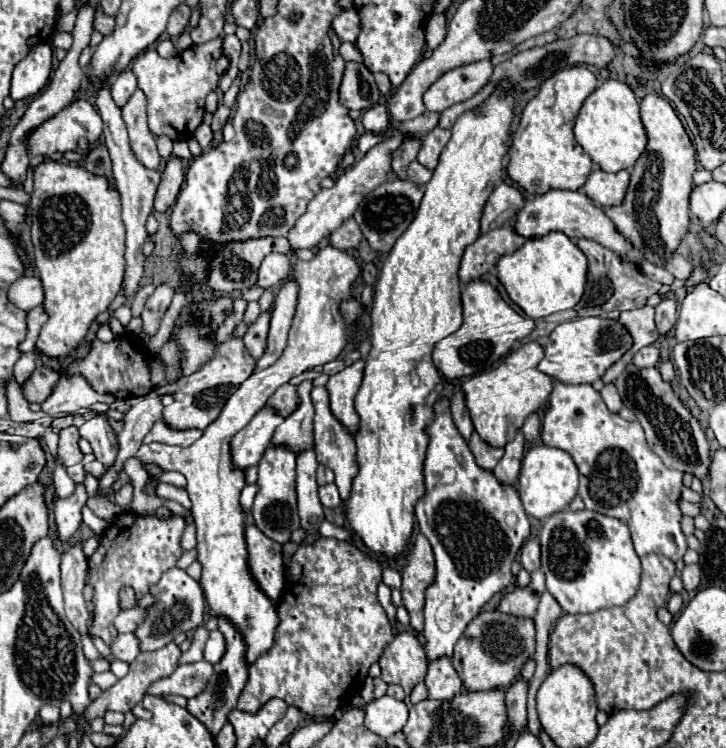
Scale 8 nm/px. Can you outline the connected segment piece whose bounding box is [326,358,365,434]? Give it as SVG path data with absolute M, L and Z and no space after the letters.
M360 358L352 365L330 376L326 390L330 394L332 414L354 434L358 428L358 414L354 410L354 396L363 379L365 360Z

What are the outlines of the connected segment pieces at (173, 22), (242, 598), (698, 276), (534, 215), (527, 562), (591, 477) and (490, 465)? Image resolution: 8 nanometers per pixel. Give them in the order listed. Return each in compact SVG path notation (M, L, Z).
M180 4L180 6L172 12L172 16L170 16L166 32L168 32L170 36L180 36L180 34L186 30L188 20L190 20L190 8L188 8L186 4Z
M330 244L322 246L316 256L308 262L298 260L294 266L294 278L300 284L300 294L298 294L298 306L296 306L296 314L292 320L292 328L288 334L288 346L282 352L282 356L268 366L262 372L252 374L248 380L244 380L244 384L228 398L228 402L224 404L218 420L214 424L210 424L204 430L204 436L200 440L196 440L190 448L172 448L168 444L142 444L136 458L140 462L154 462L158 464L162 470L178 470L186 476L188 484L188 496L192 500L192 514L194 514L194 524L196 524L196 532L198 532L198 562L202 564L202 590L204 590L204 598L208 604L208 614L214 618L222 618L226 616L226 620L230 620L238 632L242 632L242 640L246 640L246 662L254 664L254 660L258 660L258 656L262 656L262 652L268 652L274 646L274 632L278 628L278 612L276 612L276 602L270 600L260 588L258 582L254 580L254 576L250 576L250 566L246 560L246 536L244 536L244 528L246 528L246 512L240 506L240 490L244 488L246 480L244 480L244 470L234 468L232 462L232 452L230 452L230 440L234 438L236 432L240 432L250 420L252 416L266 404L266 400L286 382L290 382L290 378L302 374L306 368L316 368L322 366L330 360L334 360L342 348L344 348L344 340L346 340L346 324L340 316L340 300L346 298L360 274L360 266L358 262L342 250L332 248Z
M696 266L696 268L692 270L692 274L690 274L690 278L684 282L684 286L686 286L686 288L692 288L694 284L706 282L706 278L708 278L708 270L706 270L704 266Z
M548 190L544 194L538 194L532 200L526 200L524 208L518 212L514 224L512 224L514 232L520 234L522 238L534 238L534 236L544 236L550 232L564 232L566 236L570 236L572 240L580 240L580 238L590 238L600 242L602 246L614 250L620 258L628 258L628 248L630 244L626 242L626 238L614 228L612 220L600 210L596 208L588 196L580 194L580 192L572 192L572 190Z
M530 538L528 542L524 542L524 546L520 550L520 564L528 572L540 570L540 544L538 544L538 538Z
M554 382L554 390L550 394L550 408L542 422L542 442L546 446L558 446L574 458L580 470L578 496L584 500L588 510L618 518L628 524L634 550L640 558L646 554L662 554L672 562L682 560L684 552L688 550L686 536L680 530L682 512L678 508L678 498L682 492L682 472L670 470L662 464L662 460L648 448L642 426L638 422L628 422L618 414L612 414L606 408L602 396L590 384L574 386Z
M476 432L472 434L468 446L470 446L470 450L472 450L474 458L476 458L476 464L478 464L480 468L488 470L488 472L492 472L492 470L496 468L498 460L502 458L502 452L504 452L502 448L492 448L492 446L488 446L486 442L482 442Z

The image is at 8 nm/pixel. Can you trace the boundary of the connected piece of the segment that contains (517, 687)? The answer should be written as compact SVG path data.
M520 678L506 690L508 726L514 732L524 730L526 726L526 700L528 700L528 680Z

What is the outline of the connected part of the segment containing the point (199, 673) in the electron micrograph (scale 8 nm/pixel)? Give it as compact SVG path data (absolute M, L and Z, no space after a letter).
M204 660L194 662L194 664L184 664L178 666L174 670L174 674L170 674L168 678L156 680L146 694L180 694L184 698L194 698L196 694L200 694L208 682L208 678L212 676L212 664L206 664Z

